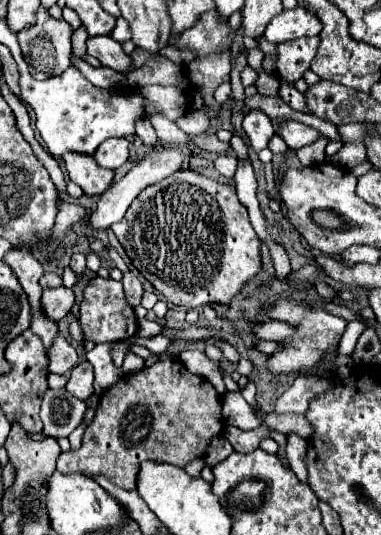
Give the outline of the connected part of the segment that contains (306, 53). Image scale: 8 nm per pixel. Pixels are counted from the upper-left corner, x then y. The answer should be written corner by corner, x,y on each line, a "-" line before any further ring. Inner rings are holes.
318,37
296,39
278,45
278,61
276,61
276,75
278,79
294,83
310,69
310,63
318,49

